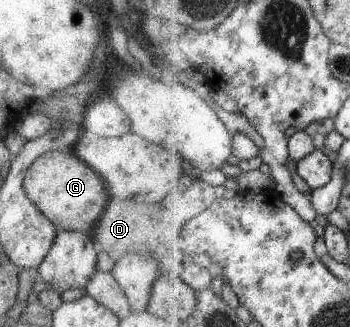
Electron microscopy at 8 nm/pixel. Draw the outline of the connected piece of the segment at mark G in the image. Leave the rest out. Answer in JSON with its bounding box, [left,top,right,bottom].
[22,150,109,234]

